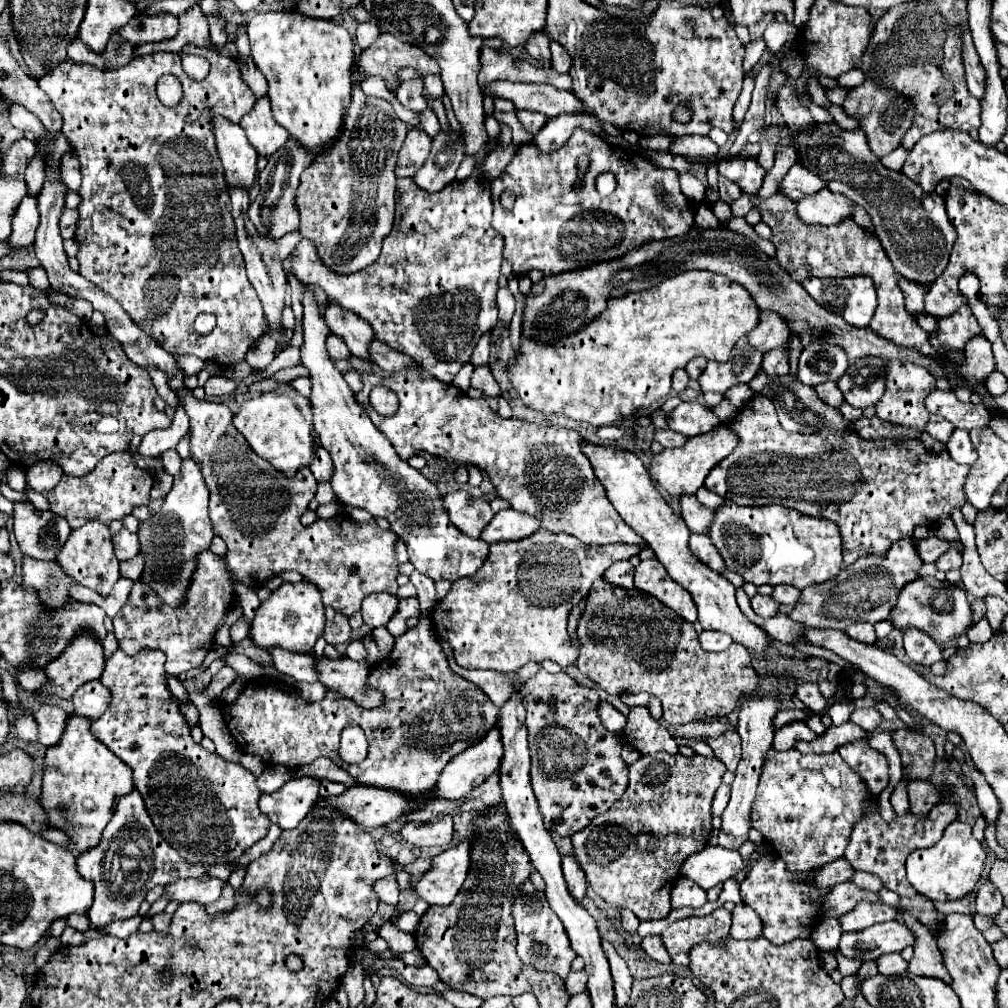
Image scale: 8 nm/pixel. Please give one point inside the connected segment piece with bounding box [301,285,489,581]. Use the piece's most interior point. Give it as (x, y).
(368, 474)

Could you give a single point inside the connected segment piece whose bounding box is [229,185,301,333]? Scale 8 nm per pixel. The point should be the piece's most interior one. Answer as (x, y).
(264, 256)

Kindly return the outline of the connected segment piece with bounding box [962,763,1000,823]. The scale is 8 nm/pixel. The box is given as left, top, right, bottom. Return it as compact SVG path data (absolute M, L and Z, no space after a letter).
M967 763L962 765L962 772L965 777L973 781L977 804L985 815L986 822L994 823L1000 811L1000 803L990 785L979 771L974 770Z

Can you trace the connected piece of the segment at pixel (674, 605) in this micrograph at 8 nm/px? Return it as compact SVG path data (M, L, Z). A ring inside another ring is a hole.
M657 559L639 561L639 565L635 567L635 587L657 597L661 603L679 613L685 621L697 621L697 607L693 605L693 599L681 585L669 581L665 567Z

